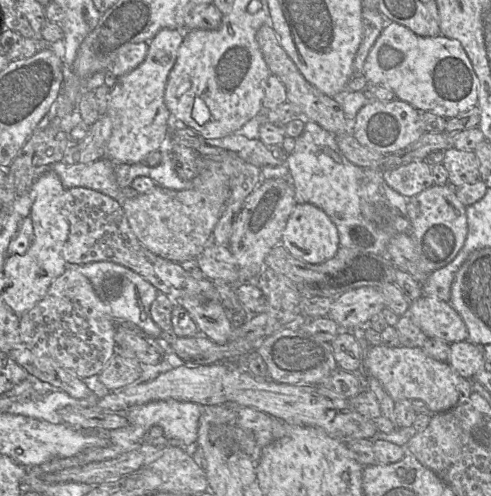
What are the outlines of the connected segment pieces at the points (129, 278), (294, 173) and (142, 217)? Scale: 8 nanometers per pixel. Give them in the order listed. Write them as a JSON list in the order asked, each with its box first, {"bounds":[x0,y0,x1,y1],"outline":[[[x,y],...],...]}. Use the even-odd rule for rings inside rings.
[{"bounds":[67,262,173,354],"outline":[[[91,262],[86,264],[67,265],[86,277],[92,284],[95,292],[106,307],[109,314],[117,321],[128,321],[140,328],[145,336],[152,339],[152,345],[157,351],[164,354],[173,354],[171,344],[159,337],[162,330],[152,320],[150,308],[159,294],[159,291],[136,272],[114,262]]]},{"bounds":[285,122,410,256],"outline":[[[315,122],[305,123],[285,166],[295,189],[296,203],[310,203],[322,209],[337,228],[340,246],[385,256],[390,240],[410,231],[408,198],[384,181],[383,171],[352,164],[341,153],[335,136]]]},{"bounds":[122,161,230,262],"outline":[[[212,161],[191,181],[187,190],[174,190],[156,186],[150,192],[125,199],[122,202],[129,226],[138,241],[151,253],[174,262],[184,262],[196,257],[208,247],[214,245],[213,230],[217,224],[230,195],[228,176],[218,167],[219,161]]]}]

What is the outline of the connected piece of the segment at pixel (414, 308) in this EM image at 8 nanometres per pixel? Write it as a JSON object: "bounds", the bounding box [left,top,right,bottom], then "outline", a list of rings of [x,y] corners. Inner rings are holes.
{"bounds":[408,296,467,343],"outline":[[[421,296],[411,302],[408,315],[412,321],[431,338],[448,343],[467,341],[467,327],[448,301]]]}

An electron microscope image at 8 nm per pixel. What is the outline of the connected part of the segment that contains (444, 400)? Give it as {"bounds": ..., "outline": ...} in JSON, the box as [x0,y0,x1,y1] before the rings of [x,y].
{"bounds":[364,346,465,414],"outline":[[[370,346],[364,369],[380,381],[395,401],[421,400],[432,414],[446,412],[459,403],[458,385],[465,379],[448,362],[427,356],[421,347]]]}

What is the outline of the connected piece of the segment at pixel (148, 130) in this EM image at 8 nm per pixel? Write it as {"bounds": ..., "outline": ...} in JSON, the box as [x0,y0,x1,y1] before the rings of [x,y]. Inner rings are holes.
{"bounds":[104,28,189,163],"outline":[[[163,28],[157,34],[148,42],[148,51],[147,55],[144,59],[144,61],[138,65],[135,69],[133,69],[131,72],[127,73],[126,75],[120,77],[117,79],[116,83],[110,87],[109,93],[107,95],[107,107],[106,112],[104,115],[108,116],[111,119],[112,122],[112,128],[111,128],[111,134],[107,143],[107,149],[106,149],[106,158],[111,160],[113,163],[139,163],[143,162],[143,160],[146,158],[146,156],[153,152],[165,148],[166,141],[168,138],[168,131],[170,123],[172,122],[171,114],[166,107],[165,100],[164,100],[164,94],[165,94],[165,87],[167,84],[168,76],[171,71],[171,69],[174,66],[174,63],[177,58],[178,49],[183,41],[184,32],[187,32],[189,30],[181,30],[177,28]]]}

